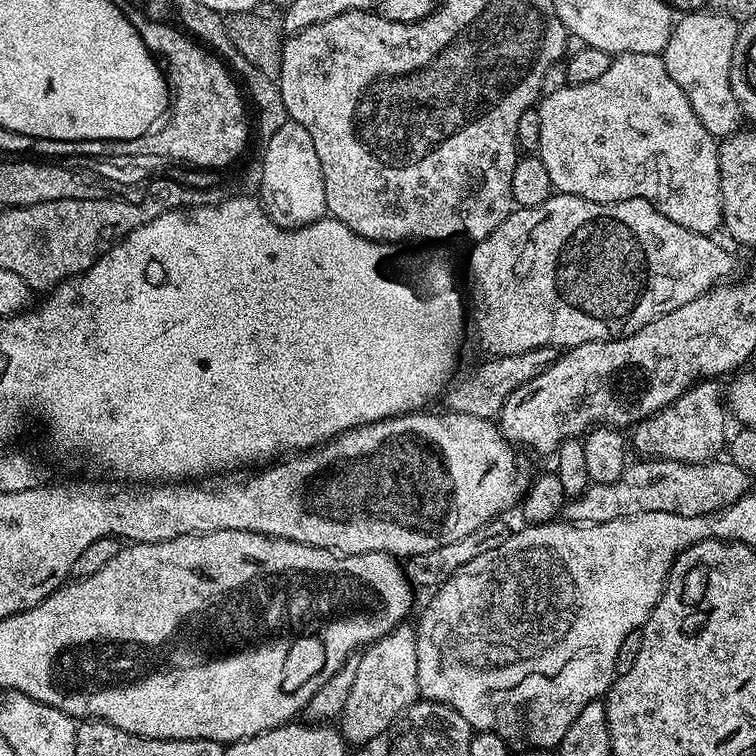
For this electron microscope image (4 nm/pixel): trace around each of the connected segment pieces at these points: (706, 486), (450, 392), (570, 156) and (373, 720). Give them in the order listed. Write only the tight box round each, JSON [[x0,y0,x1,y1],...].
[[563,458,753,524],[442,346,561,420],[538,52,724,236],[338,622,419,745]]

